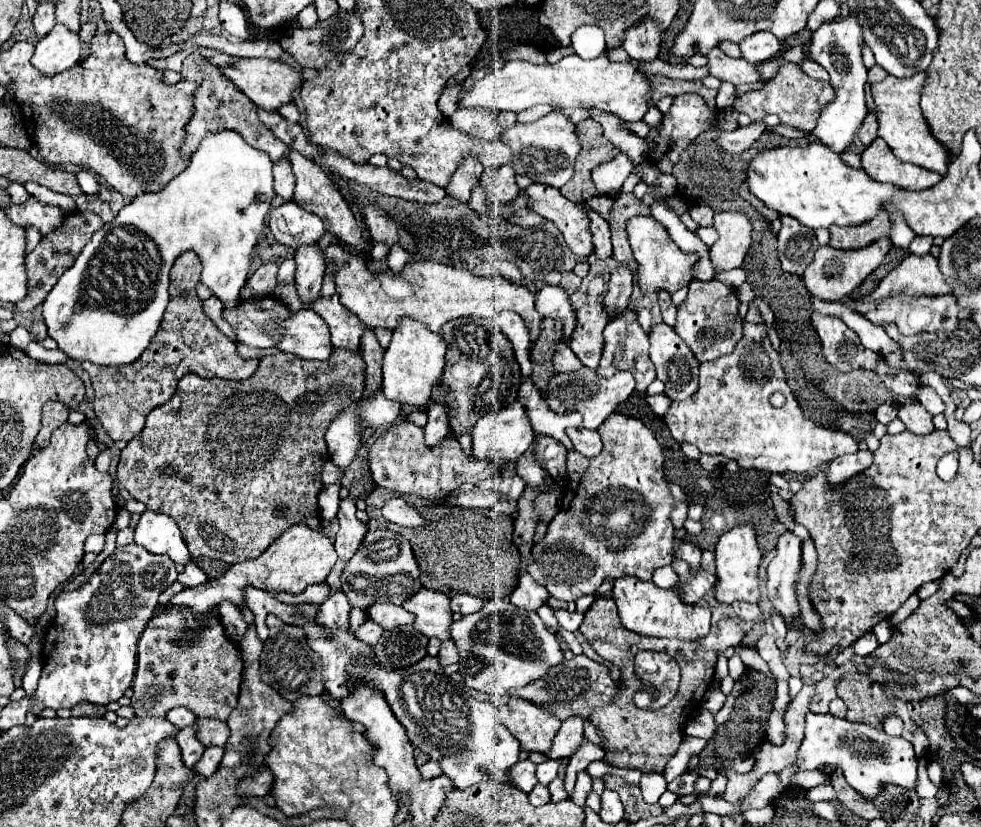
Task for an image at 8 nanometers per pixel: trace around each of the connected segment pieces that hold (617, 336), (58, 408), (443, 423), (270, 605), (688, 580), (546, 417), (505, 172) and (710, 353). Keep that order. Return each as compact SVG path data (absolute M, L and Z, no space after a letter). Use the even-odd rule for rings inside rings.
M626 312L624 316L620 316L620 320L618 318L610 320L604 330L604 354L598 364L598 372L604 376L604 374L614 374L616 370L630 370L636 376L638 392L646 392L650 382L656 378L654 364L648 356L648 336L640 328L634 312Z
M62 402L44 404L44 408L42 408L42 424L40 424L40 432L36 436L38 448L48 446L52 430L56 430L60 424L64 424L68 420L68 412L70 412L68 406L64 406Z
M434 404L428 410L428 424L424 426L424 440L426 440L428 448L434 448L434 444L444 440L446 436L448 436L446 408L442 404Z
M246 586L246 588L244 588L244 604L252 610L252 614L254 614L254 624L264 622L268 614L278 616L282 622L294 624L292 606L274 600L272 596L268 596L268 594L266 594L264 590L260 590L260 588Z
M674 558L670 566L680 576L680 588L684 588L684 602L686 604L696 604L702 596L706 596L716 586L716 576L702 572L702 570L698 574L690 574L688 564L680 558Z
M522 376L522 384L518 390L518 400L524 404L528 418L532 420L532 426L538 434L548 434L556 440L560 440L566 450L572 450L572 442L566 436L566 428L568 426L580 426L582 424L582 416L578 412L572 414L556 414L548 408L546 398L542 396L542 392L538 388L534 388L530 378Z
M504 164L502 168L496 170L492 182L486 186L486 198L490 204L498 206L498 204L506 204L506 202L512 202L520 188L516 186L516 174L512 170L510 164Z
M692 280L688 288L690 290L686 300L678 306L678 318L674 330L690 346L698 362L716 360L724 354L730 354L736 342L742 338L742 318L738 316L740 300L734 288L728 288L718 280L710 280L710 282Z

